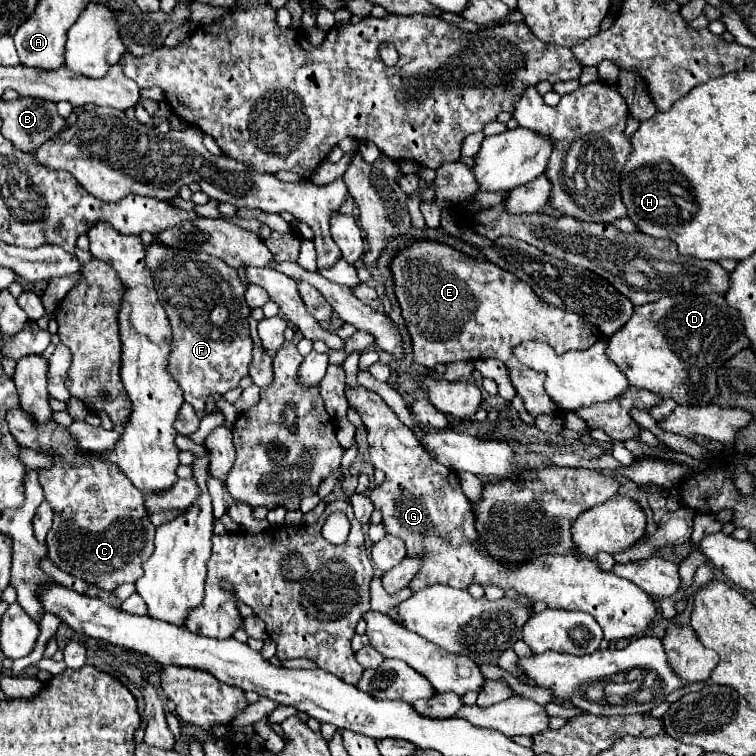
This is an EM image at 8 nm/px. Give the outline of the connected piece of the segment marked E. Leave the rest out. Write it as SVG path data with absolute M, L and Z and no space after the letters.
M417 241L405 251L399 251L397 257L391 261L391 271L395 277L395 295L401 305L407 329L413 339L413 355L415 361L433 369L437 363L451 363L451 361L477 361L477 359L499 359L507 371L511 385L515 387L517 395L523 399L525 409L537 417L537 415L555 415L557 405L549 395L545 393L545 373L539 373L527 365L523 365L515 355L513 349L519 343L525 341L545 341L549 343L555 353L565 353L571 349L587 349L595 345L601 337L599 329L595 325L589 325L585 319L577 317L577 313L569 313L565 309L555 309L551 305L541 303L541 299L525 285L525 281L517 279L515 275L509 275L505 269L489 263L471 259L447 245L441 245L437 241Z

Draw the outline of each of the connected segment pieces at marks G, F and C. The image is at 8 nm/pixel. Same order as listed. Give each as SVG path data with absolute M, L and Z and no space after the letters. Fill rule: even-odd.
M345 385L345 397L349 407L361 415L367 427L373 467L385 471L385 481L371 491L373 505L383 513L385 531L407 545L407 555L423 557L423 569L409 583L413 591L435 583L455 589L467 589L471 583L479 583L483 587L499 585L503 589L525 593L533 601L545 601L549 609L591 613L595 621L599 621L603 637L609 643L637 639L647 631L649 623L657 615L657 603L629 579L617 577L613 571L601 571L597 561L589 557L577 559L571 555L543 555L521 565L497 563L491 557L485 557L483 549L477 545L471 501L461 491L457 475L451 469L437 465L437 461L425 453L415 433L399 421L377 393L361 385Z
M157 241L147 247L147 263L155 281L159 303L165 307L173 325L173 351L169 357L169 373L181 385L185 401L191 403L195 411L203 411L209 395L223 395L229 389L235 389L239 381L247 375L253 339L249 335L247 323L249 307L245 303L245 285L239 281L237 269L225 265L221 259L207 257L207 253L179 251Z
M15 407L7 413L7 425L21 447L55 457L55 465L49 471L39 471L45 499L55 513L45 541L51 561L61 571L105 591L113 591L123 583L135 583L143 573L143 563L153 553L155 537L155 527L143 505L143 493L133 487L117 465L79 449L69 431L59 423L37 425L29 413Z

